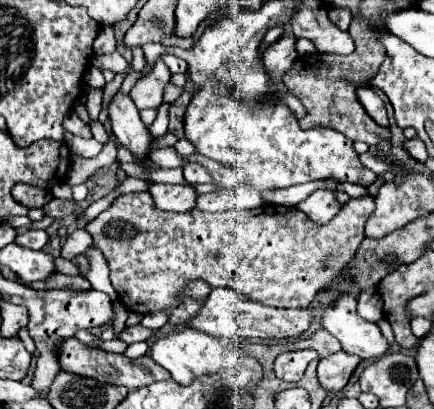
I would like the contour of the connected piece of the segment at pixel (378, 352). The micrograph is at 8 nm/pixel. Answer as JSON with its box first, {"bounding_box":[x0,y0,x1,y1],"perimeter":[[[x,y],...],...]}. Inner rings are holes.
{"bounding_box":[323,295,389,361],"perimeter":[[[345,295],[325,311],[323,327],[341,341],[347,353],[373,361],[387,353],[389,343],[381,335],[381,329],[375,323],[359,317],[355,309],[357,301],[351,295]]]}

